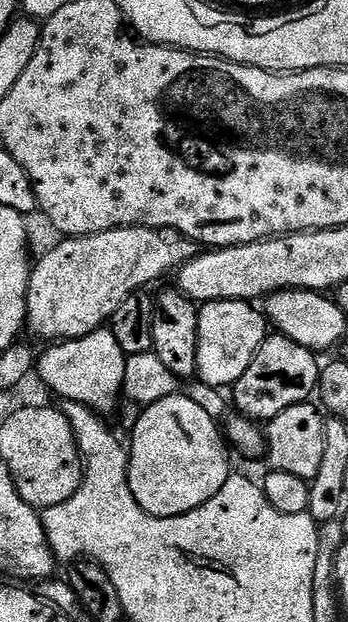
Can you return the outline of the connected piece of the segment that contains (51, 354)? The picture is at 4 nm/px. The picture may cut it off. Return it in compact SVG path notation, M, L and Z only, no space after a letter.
M98 328L97 330L93 330L89 334L85 334L81 338L73 338L69 342L71 348L79 348L79 360L59 360L59 352L58 347L55 346L47 346L44 352L40 351L37 356L37 376L39 372L39 380L44 384L47 388L52 388L53 391L56 392L57 395L60 396L60 401L70 402L72 404L83 404L87 408L92 408L94 412L98 412L100 414L108 414L107 412L111 412L115 407L118 406L119 400L121 401L121 397L123 396L123 383L125 382L125 366L127 365L127 356L121 350L120 344L117 342L117 338L113 338L110 334L105 334L103 328Z

